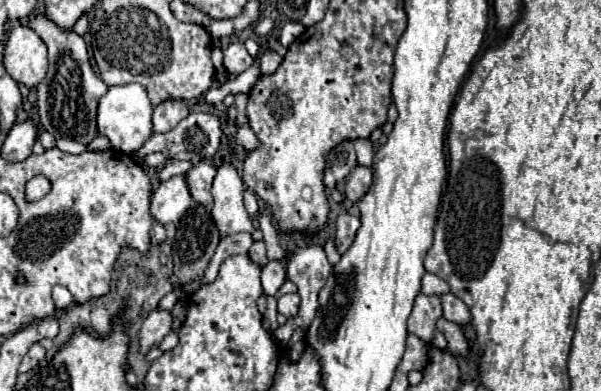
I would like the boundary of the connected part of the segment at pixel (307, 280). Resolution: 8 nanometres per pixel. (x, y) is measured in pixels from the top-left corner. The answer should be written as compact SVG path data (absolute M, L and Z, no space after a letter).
M312 242L308 246L300 246L294 250L294 254L288 260L286 274L288 274L288 280L298 286L302 304L300 304L298 316L292 318L290 324L280 326L274 332L276 342L280 342L282 346L288 344L288 340L296 328L308 328L310 322L316 318L318 292L322 290L328 276L332 274L332 266L324 254L324 248L316 242Z

